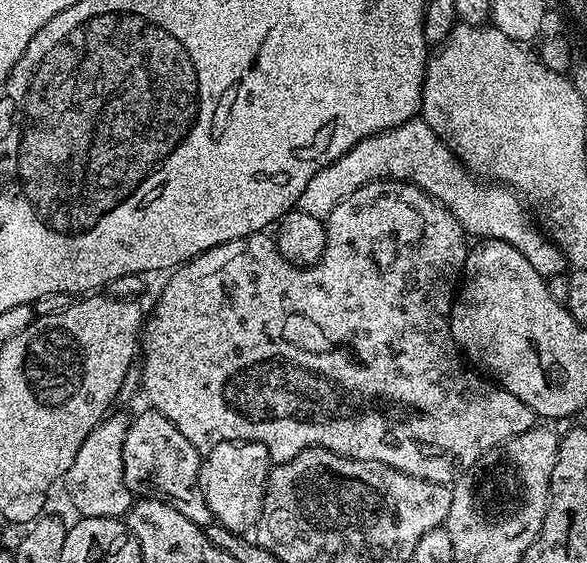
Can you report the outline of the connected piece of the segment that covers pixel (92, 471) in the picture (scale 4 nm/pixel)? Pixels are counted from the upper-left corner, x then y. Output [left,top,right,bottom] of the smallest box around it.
[63,413,135,518]

